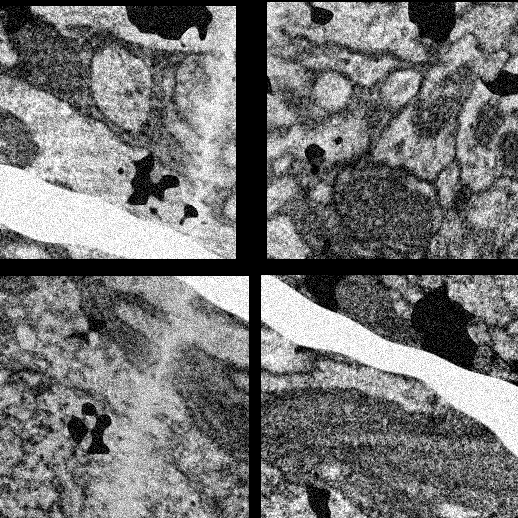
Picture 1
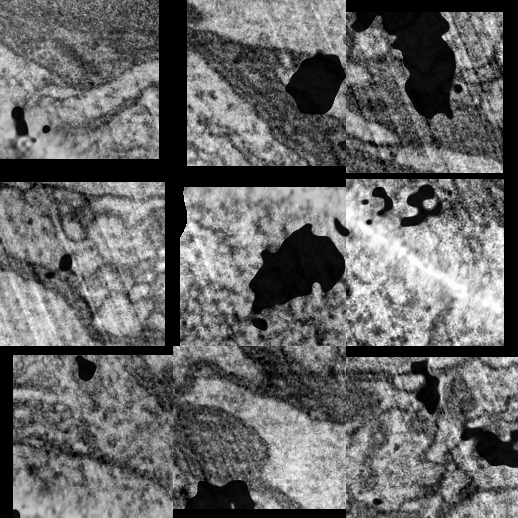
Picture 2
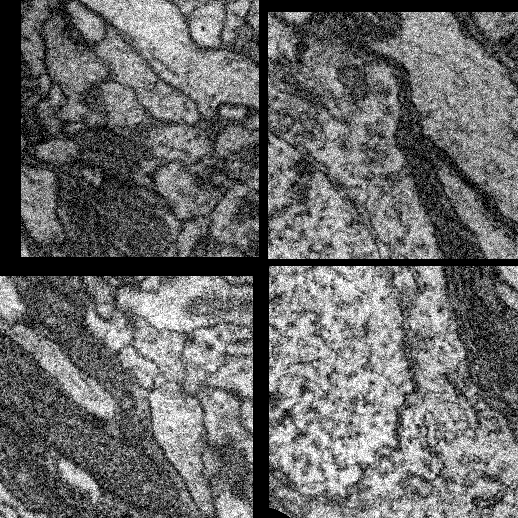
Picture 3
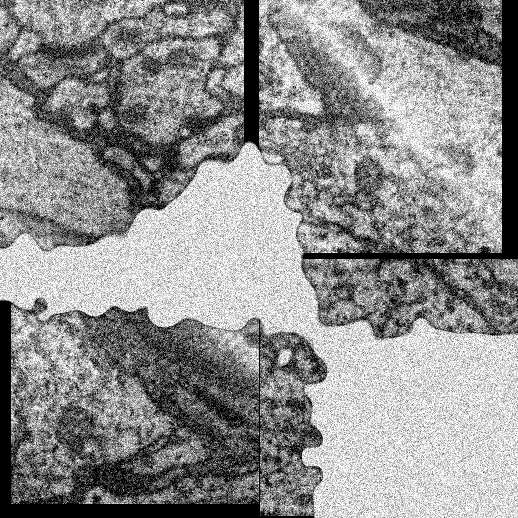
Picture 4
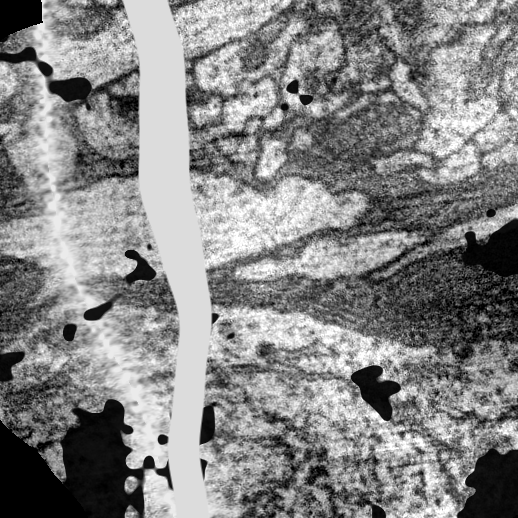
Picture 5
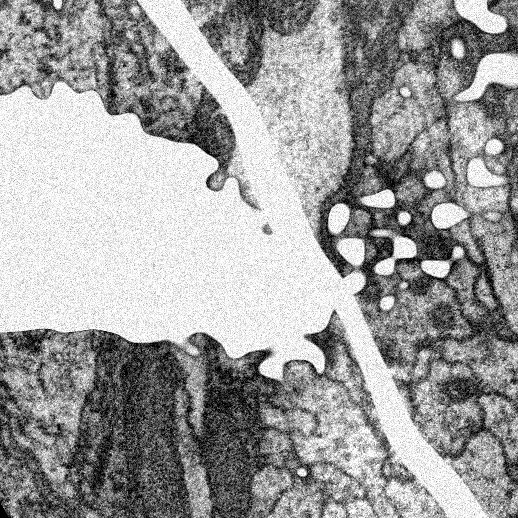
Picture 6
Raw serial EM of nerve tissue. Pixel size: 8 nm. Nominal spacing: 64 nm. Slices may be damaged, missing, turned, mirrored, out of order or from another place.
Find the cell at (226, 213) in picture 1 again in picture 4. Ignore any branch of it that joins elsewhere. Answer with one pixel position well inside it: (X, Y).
(72, 100)

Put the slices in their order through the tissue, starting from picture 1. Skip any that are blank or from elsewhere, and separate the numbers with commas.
1, 3, 5, 2, 6, 4

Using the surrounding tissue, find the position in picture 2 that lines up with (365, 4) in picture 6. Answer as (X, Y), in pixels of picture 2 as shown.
(268, 380)

